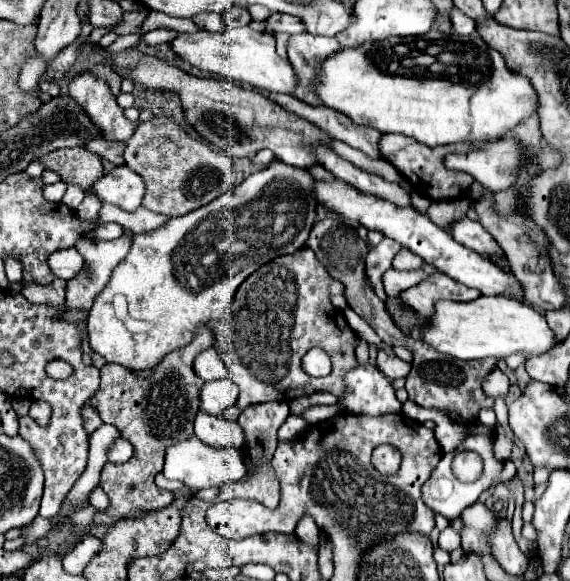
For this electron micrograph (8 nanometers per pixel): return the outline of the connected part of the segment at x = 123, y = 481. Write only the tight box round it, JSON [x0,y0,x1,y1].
[88,326,212,520]

